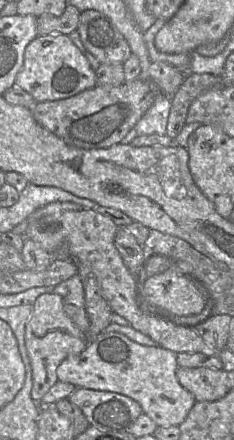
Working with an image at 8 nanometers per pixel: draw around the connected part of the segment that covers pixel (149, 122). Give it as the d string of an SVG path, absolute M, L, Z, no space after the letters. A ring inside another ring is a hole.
M159 94L152 106L121 140L122 144L129 144L136 136L158 134L165 135L171 99Z

